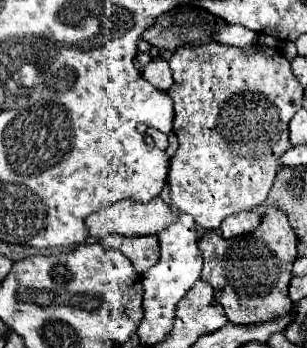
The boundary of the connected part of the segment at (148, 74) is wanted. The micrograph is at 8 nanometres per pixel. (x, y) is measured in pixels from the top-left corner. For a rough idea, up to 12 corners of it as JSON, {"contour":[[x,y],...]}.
{"contour":[[152,59],[142,71],[160,91],[174,85],[170,65],[164,59]]}

